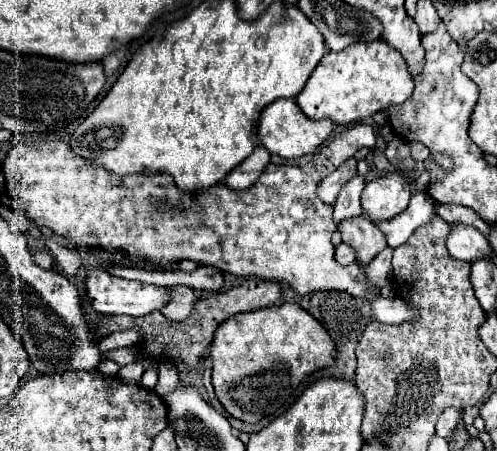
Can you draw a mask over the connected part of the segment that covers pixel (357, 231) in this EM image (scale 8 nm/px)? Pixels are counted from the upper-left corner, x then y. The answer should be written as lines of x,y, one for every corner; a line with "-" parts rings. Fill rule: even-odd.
347,218
339,224
339,234
345,244
355,248
357,262
371,262
385,246
385,234
369,222
369,218

